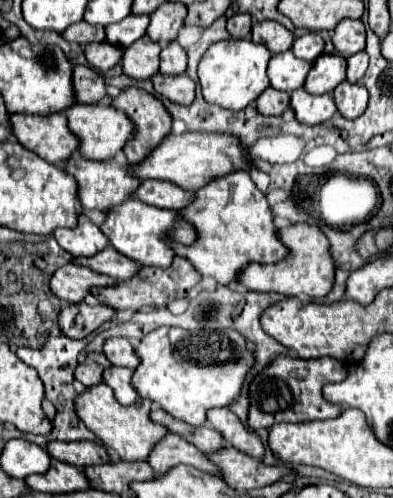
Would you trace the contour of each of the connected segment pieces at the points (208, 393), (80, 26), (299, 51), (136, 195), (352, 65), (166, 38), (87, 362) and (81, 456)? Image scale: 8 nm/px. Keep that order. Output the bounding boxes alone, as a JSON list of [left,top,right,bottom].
[[132,327,254,425],[62,21,106,45],[292,33,324,61],[132,181,192,209],[348,51,368,83],[148,3,186,47],[74,353,110,387],[46,441,110,467]]

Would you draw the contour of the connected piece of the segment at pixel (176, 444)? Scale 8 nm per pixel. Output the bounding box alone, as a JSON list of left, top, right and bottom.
[148,433,218,475]

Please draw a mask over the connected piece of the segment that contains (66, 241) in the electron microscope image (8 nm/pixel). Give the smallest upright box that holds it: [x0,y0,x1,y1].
[52,213,108,257]

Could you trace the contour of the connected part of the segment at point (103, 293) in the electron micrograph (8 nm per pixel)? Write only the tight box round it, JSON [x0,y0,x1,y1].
[92,257,202,311]

